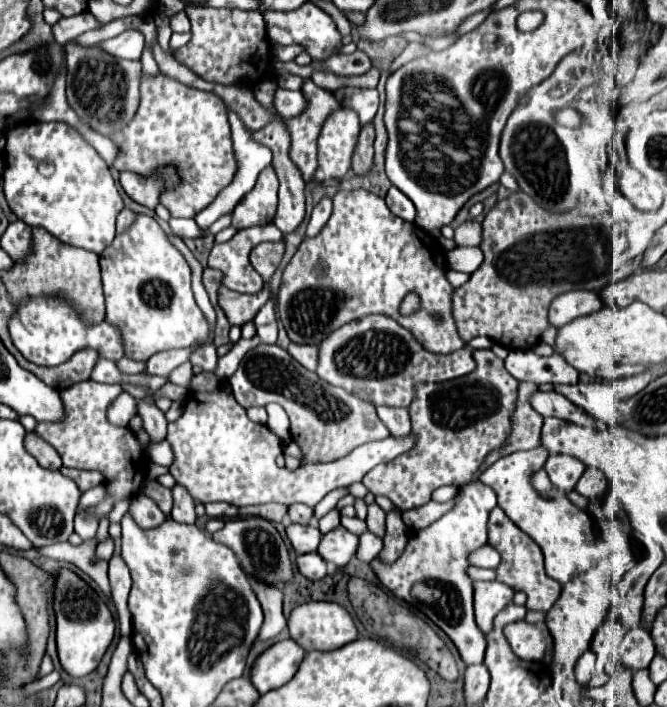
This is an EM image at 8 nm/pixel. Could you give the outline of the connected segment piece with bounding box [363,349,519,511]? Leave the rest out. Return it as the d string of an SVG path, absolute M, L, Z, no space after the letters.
M491 349L474 350L473 357L477 367L469 375L457 377L455 381L415 385L415 395L409 405L409 417L413 427L411 431L415 433L415 449L411 449L411 453L403 453L403 457L395 457L395 461L377 465L363 477L363 485L373 495L389 497L399 511L425 505L431 493L441 485L469 483L475 471L483 465L485 457L491 451L503 447L503 441L507 441L507 433L511 433L511 409L515 409L519 381L515 381L515 377L507 373L503 361Z

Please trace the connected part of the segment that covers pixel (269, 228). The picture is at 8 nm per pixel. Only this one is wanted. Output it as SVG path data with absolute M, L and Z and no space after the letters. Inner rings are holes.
M261 225L261 227L247 227L237 231L237 235L233 239L229 239L227 243L215 243L209 255L209 267L223 271L223 285L237 291L237 293L257 293L263 287L263 279L261 275L251 267L249 263L249 253L255 245L259 245L261 241L279 241L283 235L277 233L277 227L271 225Z

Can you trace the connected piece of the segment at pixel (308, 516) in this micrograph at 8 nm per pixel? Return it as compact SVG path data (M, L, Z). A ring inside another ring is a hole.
M295 503L289 507L289 521L309 525L313 523L313 507L307 507L303 503Z

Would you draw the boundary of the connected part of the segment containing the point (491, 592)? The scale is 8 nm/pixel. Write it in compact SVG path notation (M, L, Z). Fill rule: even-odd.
M475 581L475 623L483 633L489 633L493 627L493 617L511 605L515 591L499 581Z

